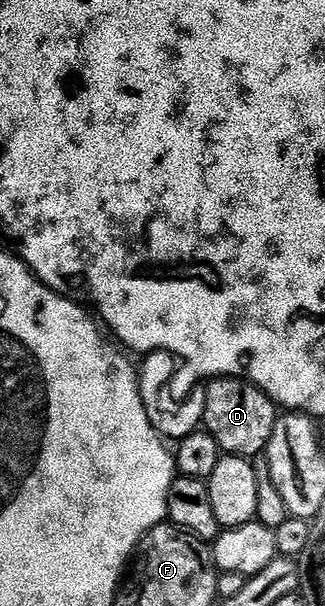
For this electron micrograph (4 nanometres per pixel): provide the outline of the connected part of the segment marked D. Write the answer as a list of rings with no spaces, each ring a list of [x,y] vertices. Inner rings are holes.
[[[227,375],[213,376],[211,381],[214,388],[224,390],[221,393],[212,393],[209,397],[205,396],[203,398],[202,425],[207,432],[211,433],[217,446],[225,454],[243,454],[248,451],[244,449],[254,448],[260,440],[263,442],[273,432],[278,420],[278,409],[260,388],[247,379],[241,380],[240,377]]]

